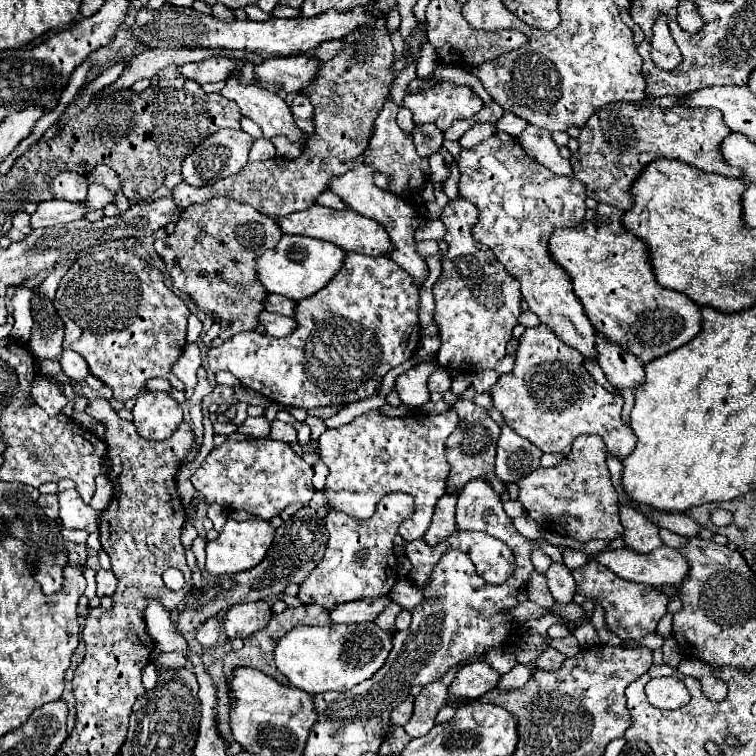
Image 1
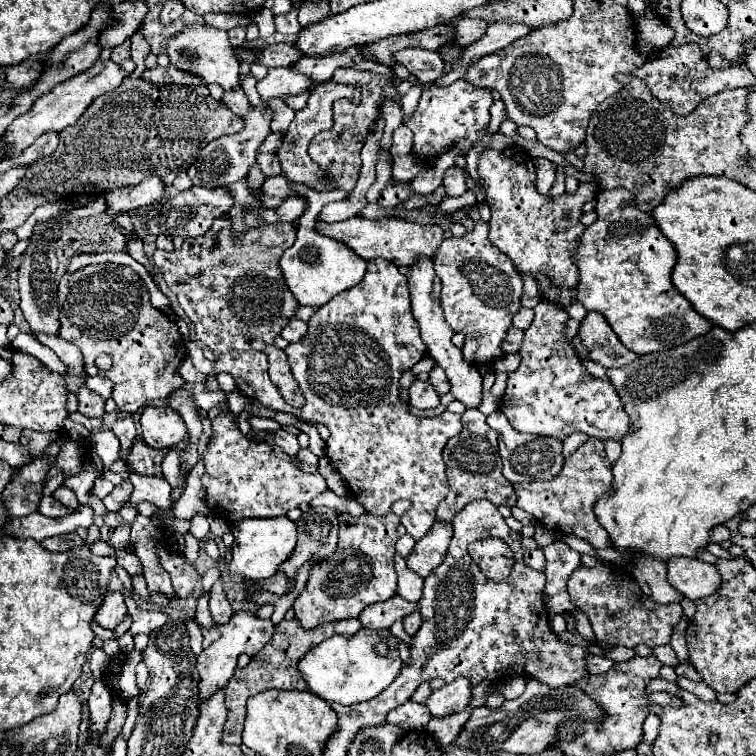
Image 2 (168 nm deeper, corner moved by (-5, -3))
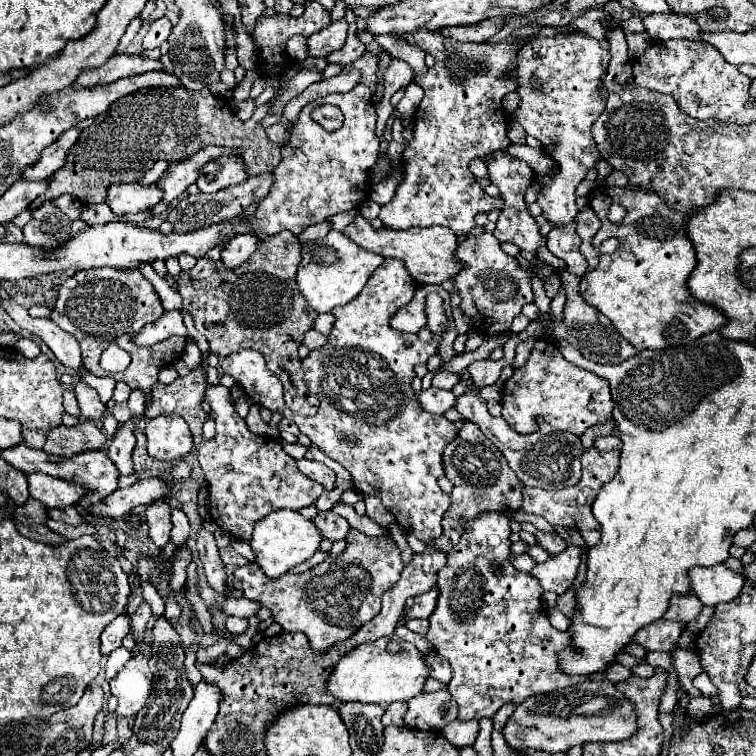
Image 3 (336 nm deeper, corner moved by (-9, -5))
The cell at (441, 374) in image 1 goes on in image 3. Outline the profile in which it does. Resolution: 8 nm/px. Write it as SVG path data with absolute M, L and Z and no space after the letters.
M439 370L435 372L433 376L433 386L435 388L445 388L445 390L451 390L455 384L461 382L461 376L459 374L453 374L453 372L447 372L447 370Z

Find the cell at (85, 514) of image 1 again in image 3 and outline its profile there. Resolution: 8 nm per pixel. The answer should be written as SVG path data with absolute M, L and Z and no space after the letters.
M33 472L27 476L29 492L35 500L43 502L47 508L65 508L77 504L91 490L87 486L79 486L75 482L67 482L61 478L53 478L43 472Z

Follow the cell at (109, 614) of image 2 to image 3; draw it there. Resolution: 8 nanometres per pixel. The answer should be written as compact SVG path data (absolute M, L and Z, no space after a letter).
M119 614L109 622L101 634L101 654L111 654L121 646L121 640L129 634L129 614Z

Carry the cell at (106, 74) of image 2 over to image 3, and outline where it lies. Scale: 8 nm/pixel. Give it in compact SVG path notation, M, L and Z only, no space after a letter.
M119 54L111 56L101 68L91 68L83 70L79 76L79 86L81 88L93 88L93 86L105 86L111 82L117 82L125 76L137 76L149 70L163 70L163 64L159 60L149 60L143 56L129 56L129 54Z

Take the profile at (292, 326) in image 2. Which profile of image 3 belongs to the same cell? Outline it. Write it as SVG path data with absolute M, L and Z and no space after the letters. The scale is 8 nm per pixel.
M315 328L307 330L307 332L305 332L305 336L303 336L303 344L305 344L309 350L319 348L319 346L321 346L325 340L327 340L327 338L325 338L323 334L319 334Z

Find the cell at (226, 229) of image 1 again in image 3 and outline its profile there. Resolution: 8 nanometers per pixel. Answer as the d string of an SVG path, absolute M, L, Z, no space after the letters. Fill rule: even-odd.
M281 232L261 242L251 258L233 270L225 268L221 260L199 258L191 270L179 274L177 292L183 298L183 308L193 316L197 330L209 340L213 354L225 358L243 348L261 352L269 370L283 384L285 406L289 406L293 414L315 416L319 402L303 382L297 348L303 342L305 330L313 326L317 312L297 290L295 272L299 260L299 238L291 232ZM293 240L295 244L291 244Z

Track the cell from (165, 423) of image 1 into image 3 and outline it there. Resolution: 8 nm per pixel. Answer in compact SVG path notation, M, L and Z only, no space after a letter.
M161 414L147 422L147 452L159 460L179 460L193 448L189 426L181 416Z

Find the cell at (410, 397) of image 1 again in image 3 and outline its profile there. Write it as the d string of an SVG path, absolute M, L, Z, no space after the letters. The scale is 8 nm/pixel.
M429 388L419 394L419 402L421 402L421 408L431 414L445 414L455 404L455 394L451 390Z

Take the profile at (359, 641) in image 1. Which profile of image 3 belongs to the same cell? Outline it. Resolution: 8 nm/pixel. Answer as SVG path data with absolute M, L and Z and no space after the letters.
M391 634L373 642L361 642L353 650L341 656L327 676L327 692L339 702L365 702L387 706L397 700L411 700L423 692L423 682L429 670L423 662L421 652L407 640Z

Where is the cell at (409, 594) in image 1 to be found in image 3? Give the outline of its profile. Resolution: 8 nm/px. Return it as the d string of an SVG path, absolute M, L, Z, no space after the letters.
M431 652L431 654L425 656L425 662L427 662L427 666L431 668L429 672L431 672L431 676L433 676L435 680L439 680L439 682L443 682L443 684L447 684L447 682L451 680L451 668L449 668L449 662L447 662L445 658L441 658L439 654Z

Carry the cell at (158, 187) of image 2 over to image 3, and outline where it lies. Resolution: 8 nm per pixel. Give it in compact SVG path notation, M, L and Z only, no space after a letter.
M209 146L205 150L199 150L197 154L193 154L189 160L185 162L177 162L171 164L165 174L159 178L157 186L163 190L163 204L171 204L173 200L177 200L179 196L185 194L187 186L193 184L197 180L197 172L201 170L201 166L221 154L235 154L233 150L225 150L221 146Z

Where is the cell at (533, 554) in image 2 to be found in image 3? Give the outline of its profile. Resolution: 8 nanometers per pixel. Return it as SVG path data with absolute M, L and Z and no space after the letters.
M519 554L519 556L513 556L513 566L521 572L531 572L537 566L537 562L529 554Z

